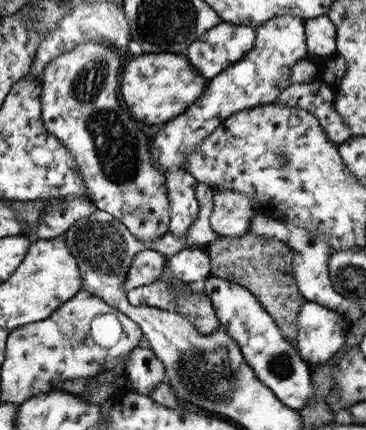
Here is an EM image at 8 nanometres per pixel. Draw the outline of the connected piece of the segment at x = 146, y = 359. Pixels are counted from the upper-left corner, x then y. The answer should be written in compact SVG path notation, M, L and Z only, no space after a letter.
M148 344L137 346L126 360L126 389L141 395L150 395L161 382L166 381L163 363Z

